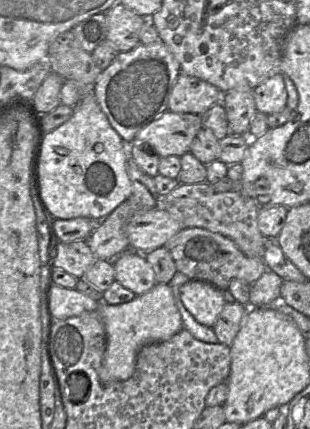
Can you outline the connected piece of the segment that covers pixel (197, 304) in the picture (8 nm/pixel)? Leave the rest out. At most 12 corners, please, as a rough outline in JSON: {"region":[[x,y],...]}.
{"region":[[190,280],[178,288],[195,320],[213,328],[226,304],[223,291]]}

